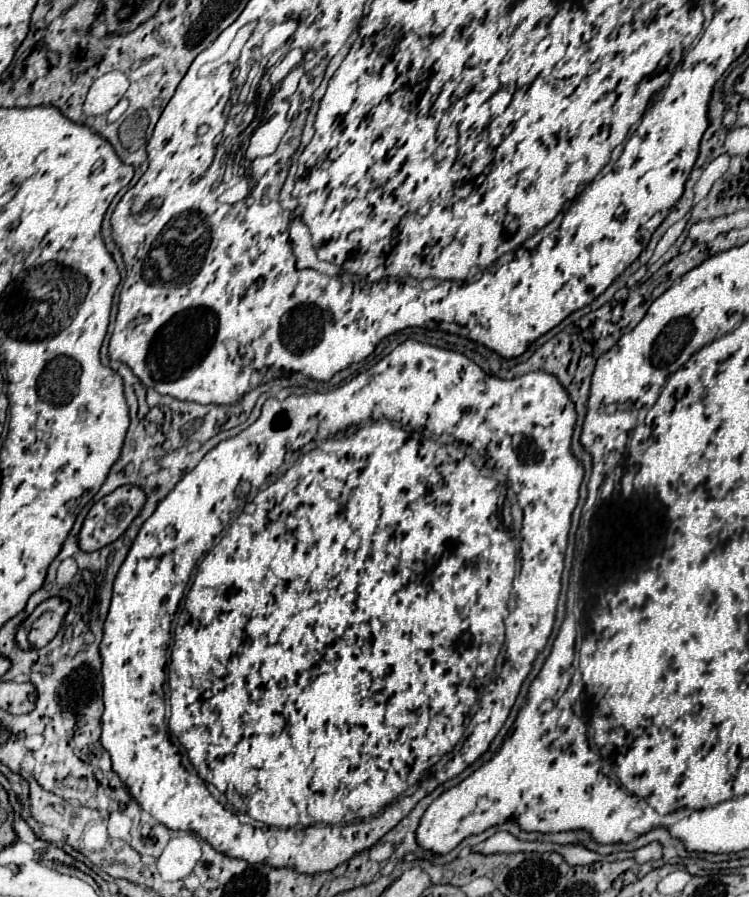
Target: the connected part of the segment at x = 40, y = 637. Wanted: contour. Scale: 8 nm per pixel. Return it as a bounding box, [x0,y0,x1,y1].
[16,596,70,648]

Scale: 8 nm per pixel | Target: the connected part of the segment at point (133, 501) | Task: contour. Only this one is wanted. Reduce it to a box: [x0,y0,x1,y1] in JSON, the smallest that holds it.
[80,486,146,550]

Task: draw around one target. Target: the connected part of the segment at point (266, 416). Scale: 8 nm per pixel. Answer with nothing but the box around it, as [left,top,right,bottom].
[100,340,584,874]

